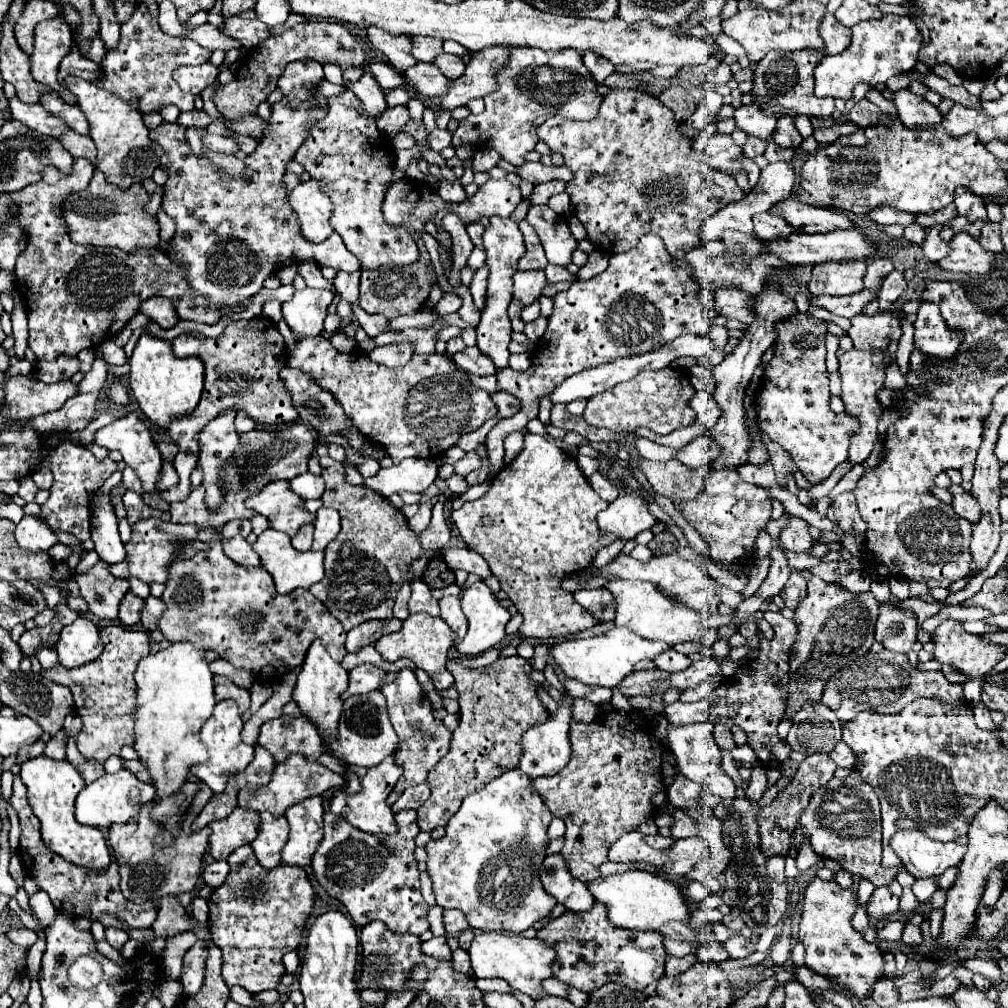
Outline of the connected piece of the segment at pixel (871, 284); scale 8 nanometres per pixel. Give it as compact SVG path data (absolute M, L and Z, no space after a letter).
M876 259L876 263L870 263L864 275L864 289L878 295L884 277L894 269L894 263L890 259Z

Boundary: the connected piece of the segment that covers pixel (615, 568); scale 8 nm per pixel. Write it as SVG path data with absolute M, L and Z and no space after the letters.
M620 553L618 559L602 569L598 569L598 575L602 577L612 577L612 579L640 579L640 581L650 581L650 583L656 583L656 587L660 587L662 591L668 591L672 595L676 595L686 607L692 607L696 611L700 611L704 617L710 617L710 615L716 615L718 613L718 595L716 591L720 589L720 585L708 577L704 573L702 567L698 567L696 563L692 561L684 561L682 557L678 555L654 555L648 563L640 563L640 561Z

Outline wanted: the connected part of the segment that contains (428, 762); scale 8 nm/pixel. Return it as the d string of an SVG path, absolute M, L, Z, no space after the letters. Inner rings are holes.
M402 669L398 673L398 679L394 683L390 683L390 685L384 685L380 691L384 693L384 697L388 701L390 721L394 725L394 731L400 737L400 747L394 753L394 759L396 759L396 765L400 765L403 769L403 775L397 784L403 785L396 785L394 791L388 795L388 803L392 805L404 793L406 787L420 785L420 783L426 781L426 777L432 771L432 767L448 753L452 733L442 725L442 721L434 719L432 707L424 699L422 687L420 687L416 675L410 669ZM408 781L412 781L412 783L408 783Z

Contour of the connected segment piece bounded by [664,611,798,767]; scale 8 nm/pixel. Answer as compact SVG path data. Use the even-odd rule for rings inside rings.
M766 611L764 619L774 629L772 639L761 638L761 632L758 631L760 639L760 657L754 661L748 661L746 667L740 667L732 677L724 677L724 681L702 701L696 703L670 703L664 711L668 723L672 725L690 725L698 721L708 721L708 723L724 723L728 727L738 725L746 731L748 735L748 745L756 753L758 761L762 767L782 767L784 761L790 759L792 747L780 739L776 727L780 719L784 717L784 711L788 707L788 695L784 691L784 699L780 699L780 691L784 689L782 685L776 685L780 675L788 675L790 669L790 647L796 639L796 623L786 619L782 613L772 613ZM720 695L720 697L716 697Z

